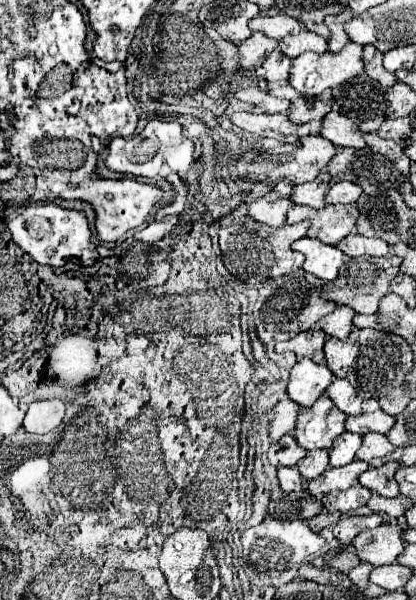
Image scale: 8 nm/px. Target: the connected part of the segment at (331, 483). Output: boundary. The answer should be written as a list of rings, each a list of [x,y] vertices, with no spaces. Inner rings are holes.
[[[355,459],[353,463],[349,463],[349,465],[343,465],[343,467],[329,467],[319,479],[313,479],[311,483],[317,483],[317,487],[315,487],[315,491],[313,491],[313,487],[311,487],[311,483],[309,483],[309,493],[321,493],[321,495],[325,495],[325,493],[329,493],[329,491],[333,491],[333,489],[347,489],[347,487],[353,487],[355,483],[357,483],[357,479],[359,479],[359,475],[363,473],[363,471],[367,471],[371,465],[369,463],[365,463],[365,461],[359,461],[359,459]]]

